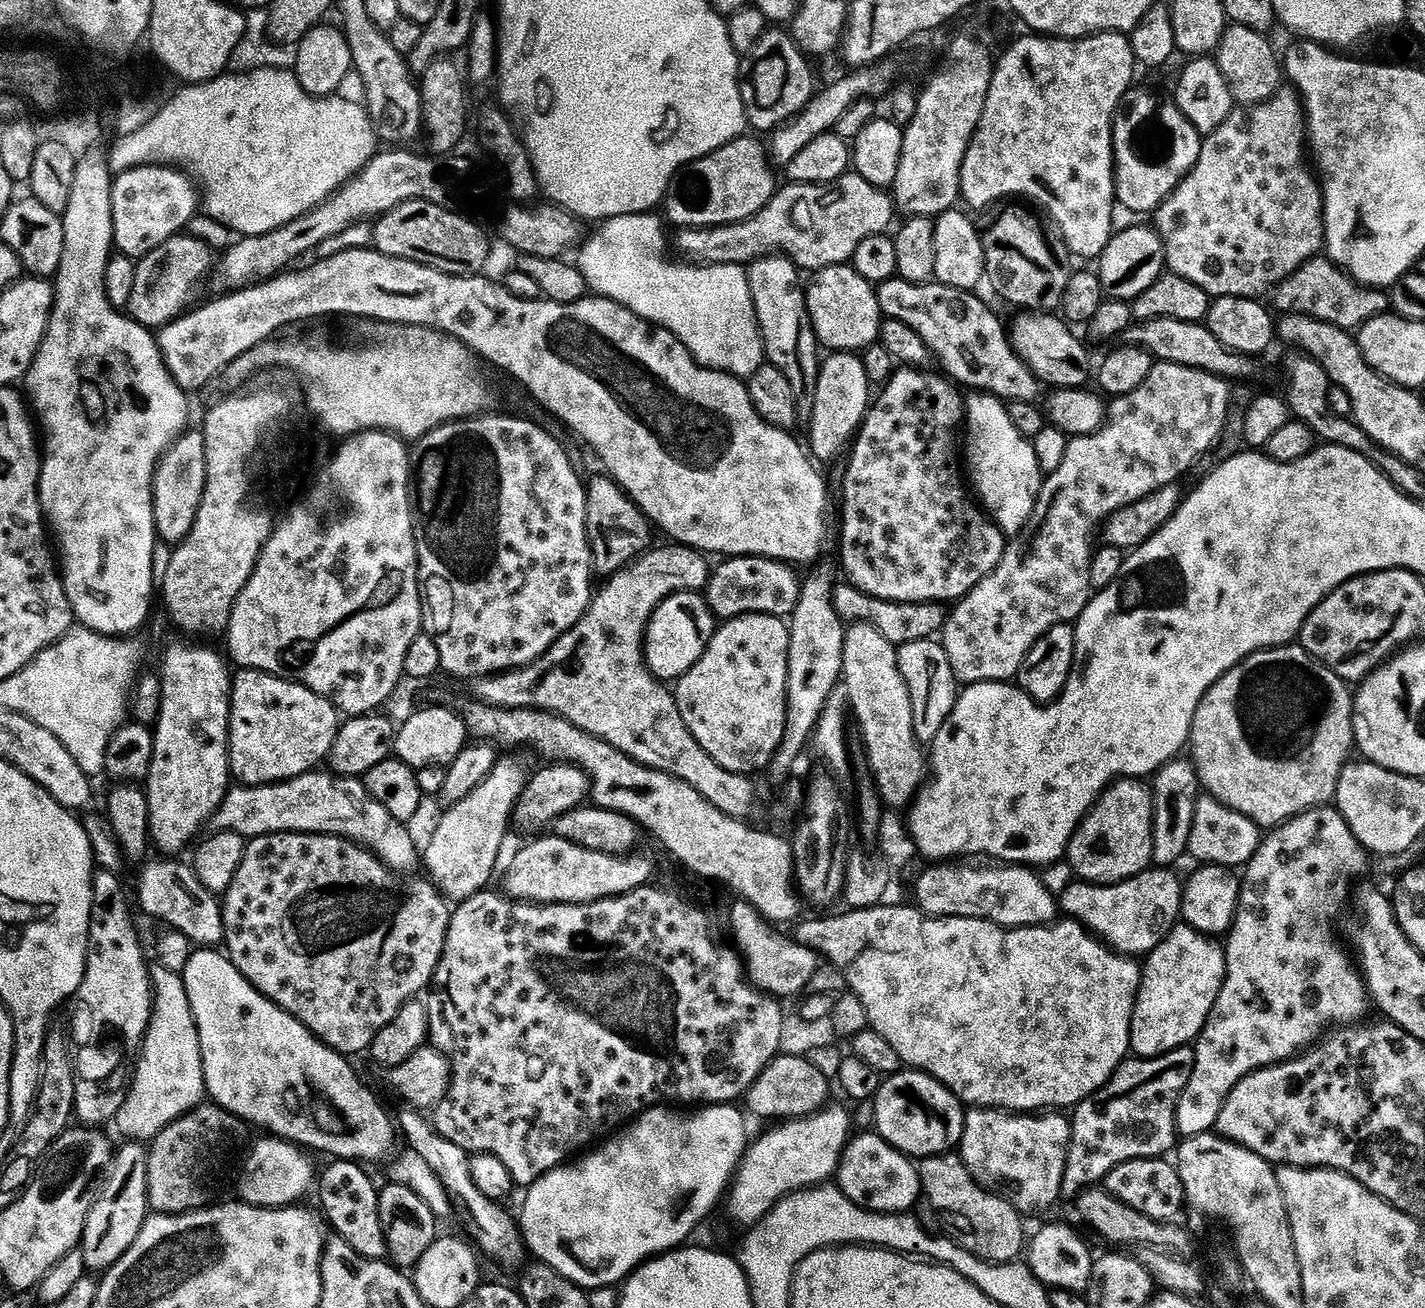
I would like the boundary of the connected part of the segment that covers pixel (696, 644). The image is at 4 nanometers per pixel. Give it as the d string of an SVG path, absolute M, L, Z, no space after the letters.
M674 592L656 607L646 633L646 667L661 682L679 681L702 658L718 627L718 617L700 592Z

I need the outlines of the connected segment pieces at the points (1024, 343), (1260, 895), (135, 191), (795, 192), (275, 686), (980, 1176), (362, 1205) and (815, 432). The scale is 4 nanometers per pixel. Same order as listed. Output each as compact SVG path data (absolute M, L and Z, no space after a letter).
M1028 310L1010 324L1010 341L1017 353L1037 376L1040 383L1059 390L1061 388L1087 389L1094 380L1092 356L1084 349L1084 344L1071 332L1069 325L1059 315L1044 310Z
M1258 851L1254 854L1251 862L1246 865L1245 872L1248 873L1243 873L1242 876L1240 911L1236 913L1236 922L1227 937L1227 939L1229 938L1228 944L1226 943L1228 973L1224 979L1224 989L1220 991L1220 997L1214 1006L1212 1017L1208 1019L1207 1026L1201 1032L1199 1040L1195 1041L1196 1065L1194 1066L1194 1074L1188 1083L1188 1091L1182 1094L1180 1106L1176 1111L1178 1132L1184 1138L1211 1133L1219 1120L1221 1123L1224 1099L1231 1094L1233 1086L1242 1078L1246 1078L1251 1072L1257 1072L1260 1068L1270 1068L1283 1064L1286 1060L1296 1059L1305 1050L1313 1047L1329 1030L1335 1029L1337 1026L1360 1024L1367 1017L1364 1015L1368 1012L1368 1004L1370 1008L1370 993L1361 969L1354 963L1353 957L1351 960L1344 953L1343 946L1336 941L1336 936L1332 933L1332 916L1339 914L1340 907L1347 902L1348 895L1350 895L1350 889L1344 885L1344 880L1340 880L1340 876L1336 876L1336 872L1332 872L1332 870L1286 870L1285 864L1280 862L1280 868L1272 868L1272 872L1280 872L1280 876L1276 876L1276 880L1268 880L1268 884L1260 884L1260 868L1268 868L1268 864L1272 864L1270 855Z
M142 164L139 168L121 171L113 181L112 196L115 247L131 258L146 257L156 248L164 246L168 240L181 235L187 229L184 227L195 218L196 211L199 213L202 208L197 181L187 171L167 164Z
M849 170L840 180L831 184L798 184L788 182L776 196L748 220L738 224L724 224L720 228L686 228L679 233L680 252L685 261L698 264L739 264L749 266L764 256L783 254L808 274L821 272L823 268L849 263L852 255L871 236L883 236L889 231L892 219L898 216L893 197L885 189L866 182L854 170Z
M240 670L235 673L232 687L232 718L229 724L229 751L228 760L232 763L232 775L239 778L248 786L258 784L281 784L284 780L293 780L295 776L301 776L313 771L317 766L323 765L329 759L329 752L339 736L342 725L342 716L335 704L326 698L314 694L314 690L307 688L305 684L295 684L293 680L284 680L281 676L271 676L269 672L253 672L251 670Z
M973 1107L967 1113L964 1123L964 1137L960 1140L958 1155L964 1164L967 1165L972 1172L975 1172L976 1179L989 1189L995 1190L997 1193L1003 1194L1007 1199L1011 1200L1017 1208L1027 1210L1027 1208L1044 1208L1047 1204L1052 1204L1057 1199L1061 1199L1064 1190L1064 1175L1066 1174L1066 1166L1068 1165L1068 1152L1072 1146L1072 1122L1067 1115L1064 1114L1021 1114L1018 1112L1001 1112L998 1108L977 1108Z
M337 1159L330 1163L328 1169L323 1169L322 1177L318 1182L318 1196L322 1215L330 1225L331 1231L339 1239L346 1241L358 1254L367 1260L383 1260L389 1255L388 1242L384 1237L382 1218L378 1214L380 1193L378 1184L375 1184L359 1163L351 1160Z
M833 351L829 356L832 357L829 360L827 357L820 366L814 414L810 418L810 424L812 424L810 452L817 461L836 460L843 452L845 455L849 451L870 407L870 396L868 400L870 385L863 359L850 352Z

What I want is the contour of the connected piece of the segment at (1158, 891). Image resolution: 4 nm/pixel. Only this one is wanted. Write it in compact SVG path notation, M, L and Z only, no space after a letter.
M1153 866L1121 884L1073 882L1062 893L1063 911L1065 908L1069 917L1075 918L1120 955L1147 957L1172 935L1182 920L1186 884L1172 871L1168 866Z

